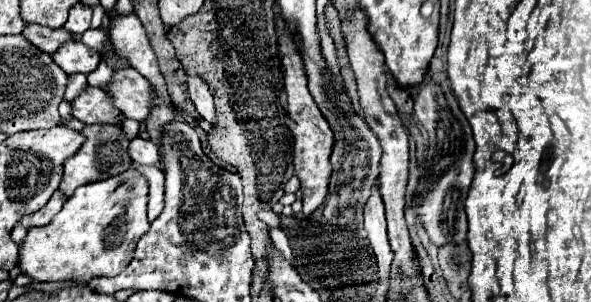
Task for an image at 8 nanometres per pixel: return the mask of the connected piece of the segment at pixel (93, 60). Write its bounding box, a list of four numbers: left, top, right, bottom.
[54,38,100,74]

